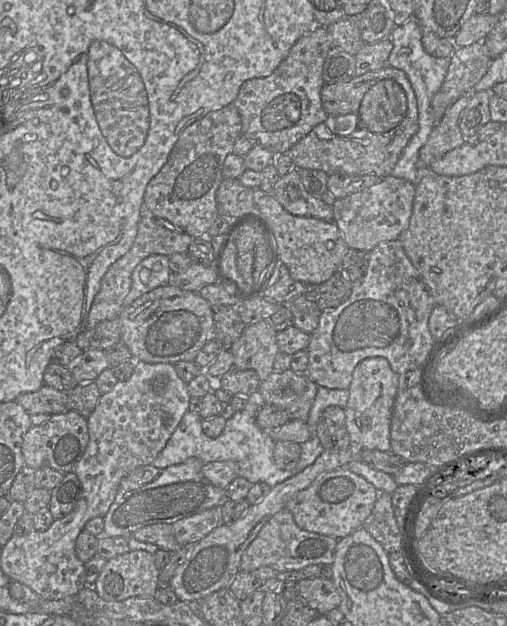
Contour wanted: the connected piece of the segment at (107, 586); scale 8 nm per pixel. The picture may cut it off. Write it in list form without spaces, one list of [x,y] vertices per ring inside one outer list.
[[[130,550],[106,561],[94,589],[108,601],[153,597],[160,586],[159,571],[153,554],[144,550]]]

